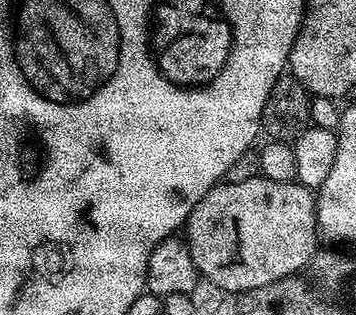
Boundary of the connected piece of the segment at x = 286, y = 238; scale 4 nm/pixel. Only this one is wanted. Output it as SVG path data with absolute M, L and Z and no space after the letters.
M261 177L239 183L217 183L192 209L184 228L184 242L192 253L199 276L221 290L244 291L258 286L269 286L278 280L278 275L303 270L306 255L314 248L318 223L316 195L309 187L295 181L277 183Z

